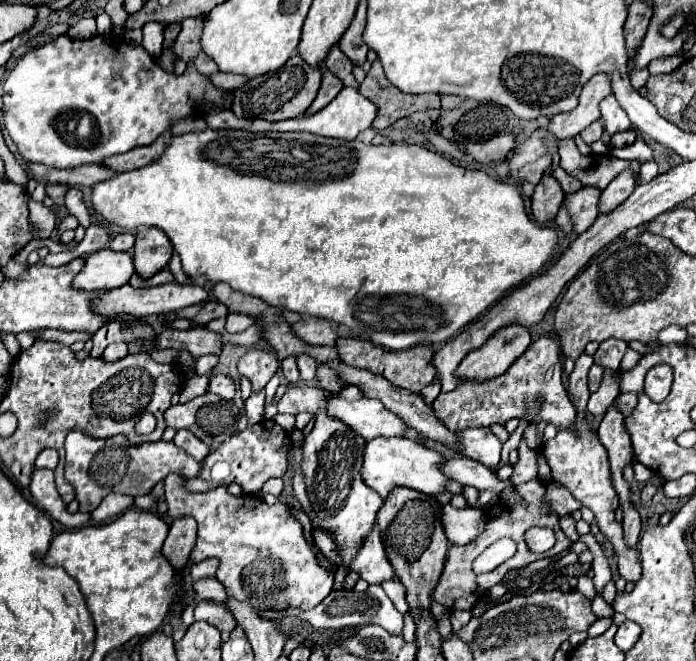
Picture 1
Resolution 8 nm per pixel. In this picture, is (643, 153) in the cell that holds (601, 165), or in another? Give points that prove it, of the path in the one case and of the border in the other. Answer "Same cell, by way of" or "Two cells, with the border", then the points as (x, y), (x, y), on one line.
Two cells, with the border (611, 155), (613, 155), (615, 158), (620, 158), (623, 160), (637, 161), (638, 163), (640, 163), (640, 165)

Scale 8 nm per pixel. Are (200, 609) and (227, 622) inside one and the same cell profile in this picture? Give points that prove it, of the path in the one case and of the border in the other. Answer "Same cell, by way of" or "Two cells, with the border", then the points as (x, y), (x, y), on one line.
Same cell, by way of (214, 614)

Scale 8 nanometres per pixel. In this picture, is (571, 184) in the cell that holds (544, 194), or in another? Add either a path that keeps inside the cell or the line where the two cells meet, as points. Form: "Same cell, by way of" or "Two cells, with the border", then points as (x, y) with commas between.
Two cells, with the border (551, 171), (552, 175), (559, 181), (559, 184), (561, 185), (561, 188), (563, 189), (563, 192), (566, 195)

